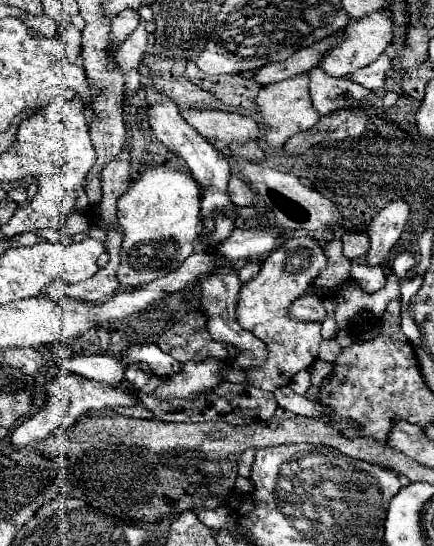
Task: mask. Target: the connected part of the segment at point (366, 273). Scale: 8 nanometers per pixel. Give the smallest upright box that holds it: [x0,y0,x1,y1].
[352,256,386,292]

